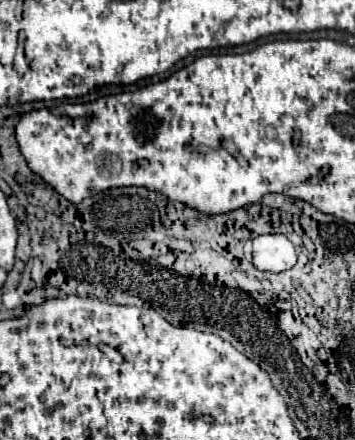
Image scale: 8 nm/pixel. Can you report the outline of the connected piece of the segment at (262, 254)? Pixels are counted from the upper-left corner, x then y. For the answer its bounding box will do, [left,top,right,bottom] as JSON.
[252,234,297,271]

